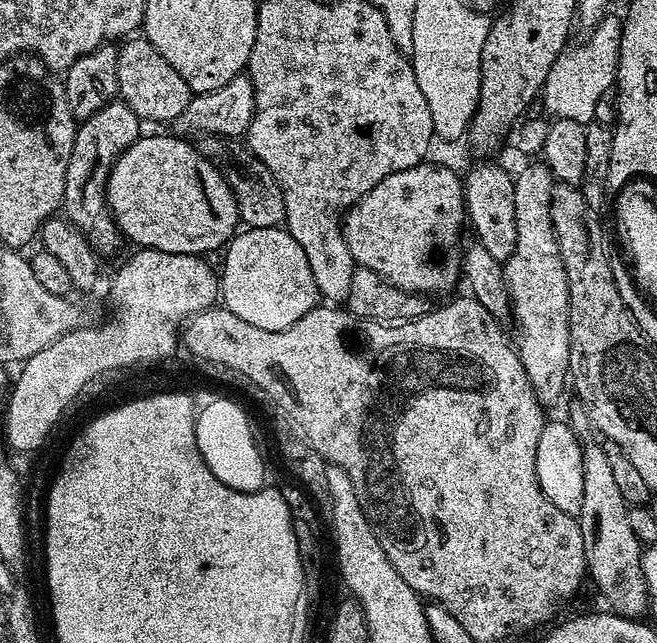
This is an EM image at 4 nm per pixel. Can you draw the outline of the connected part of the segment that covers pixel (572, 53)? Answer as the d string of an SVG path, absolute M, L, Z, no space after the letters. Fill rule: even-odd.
M605 16L589 31L589 37L583 45L565 47L555 60L540 95L549 117L574 121L585 126L597 117L595 114L600 98L613 87L617 58L620 56L623 23L619 17L616 19L614 16Z

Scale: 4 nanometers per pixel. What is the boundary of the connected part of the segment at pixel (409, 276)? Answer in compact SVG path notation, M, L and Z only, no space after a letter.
M425 162L398 170L390 178L382 178L374 190L370 190L348 209L343 221L346 246L353 261L359 267L374 270L383 280L404 292L429 294L448 292L462 280L462 243L460 235L466 232L464 207L464 181L461 173L444 164Z

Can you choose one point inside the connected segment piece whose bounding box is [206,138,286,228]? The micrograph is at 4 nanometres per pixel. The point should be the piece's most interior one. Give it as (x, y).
(259, 199)

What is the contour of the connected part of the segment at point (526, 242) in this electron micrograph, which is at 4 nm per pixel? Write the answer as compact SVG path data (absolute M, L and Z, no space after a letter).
M536 162L529 168L524 168L519 173L518 171L514 176L516 182L516 189L514 190L514 218L518 222L518 242L514 246L514 254L510 254L508 259L503 261L504 266L504 281L508 284L508 297L512 300L512 314L511 319L516 320L516 336L514 332L514 347L520 354L520 361L522 366L526 370L526 374L530 378L532 388L536 392L536 396L540 400L540 403L545 406L551 406L556 404L560 400L560 395L563 394L564 388L566 392L566 381L569 379L568 375L568 359L570 358L570 314L568 313L568 279L566 278L566 270L564 269L564 263L560 257L560 251L558 250L558 242L556 241L556 235L554 234L554 226L552 225L552 219L550 218L550 206L552 205L552 190L554 187L554 181L552 179L552 171L548 169L542 162Z

